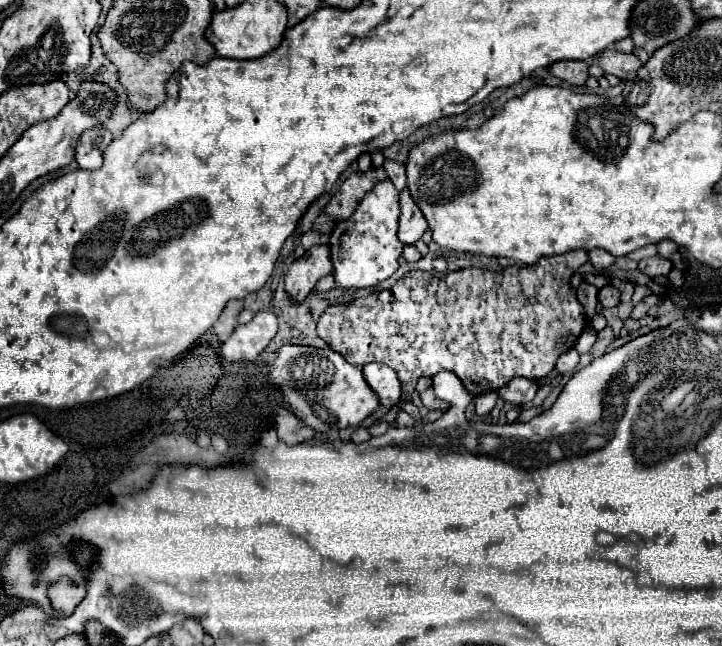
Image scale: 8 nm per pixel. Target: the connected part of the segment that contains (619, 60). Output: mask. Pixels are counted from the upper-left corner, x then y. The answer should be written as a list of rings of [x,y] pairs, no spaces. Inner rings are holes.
[[[606,48],[600,54],[600,68],[618,78],[626,78],[630,72],[640,70],[640,66],[642,66],[642,62],[634,54],[622,54],[614,48]]]

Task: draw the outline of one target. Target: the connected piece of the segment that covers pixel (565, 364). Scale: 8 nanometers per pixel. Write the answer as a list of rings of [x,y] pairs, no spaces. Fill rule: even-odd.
[[[572,348],[572,350],[568,350],[566,354],[562,354],[562,356],[558,358],[556,370],[558,370],[560,374],[562,374],[562,372],[568,372],[568,370],[574,370],[576,364],[578,364],[578,360],[580,360],[580,356],[578,356],[578,352]]]

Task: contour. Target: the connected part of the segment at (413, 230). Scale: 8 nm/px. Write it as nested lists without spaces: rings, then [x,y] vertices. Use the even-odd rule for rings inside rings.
[[[404,188],[400,192],[400,228],[398,228],[398,238],[402,244],[416,244],[422,234],[426,232],[428,224],[424,214],[420,214],[420,208],[416,202],[410,198],[408,190]]]

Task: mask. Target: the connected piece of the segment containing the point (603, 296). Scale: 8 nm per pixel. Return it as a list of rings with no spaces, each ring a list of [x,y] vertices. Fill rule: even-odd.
[[[608,284],[608,286],[604,286],[604,288],[598,290],[598,300],[600,300],[600,304],[602,304],[604,308],[618,306],[618,304],[620,304],[620,292],[618,292],[612,284]]]

